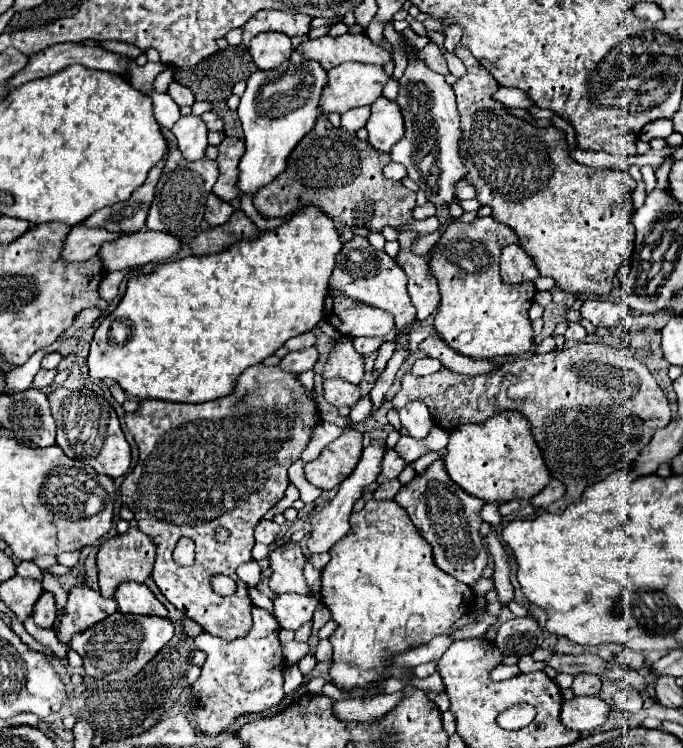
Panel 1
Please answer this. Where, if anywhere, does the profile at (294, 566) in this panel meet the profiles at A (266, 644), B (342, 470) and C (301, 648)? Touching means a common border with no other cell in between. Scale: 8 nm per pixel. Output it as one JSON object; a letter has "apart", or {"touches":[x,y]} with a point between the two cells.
{"A":"apart","B":"apart","C":"apart"}

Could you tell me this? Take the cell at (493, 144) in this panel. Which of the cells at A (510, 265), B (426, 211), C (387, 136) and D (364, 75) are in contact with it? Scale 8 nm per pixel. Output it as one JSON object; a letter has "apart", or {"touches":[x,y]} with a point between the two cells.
{"A":{"touches":[531,257]},"B":"apart","C":"apart","D":"apart"}

